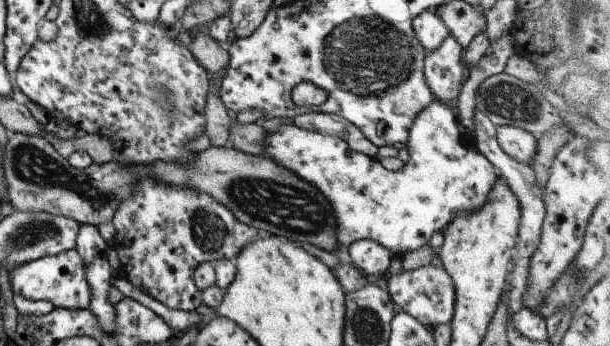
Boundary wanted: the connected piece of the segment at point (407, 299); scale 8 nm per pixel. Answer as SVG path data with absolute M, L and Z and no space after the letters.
M425 266L409 272L402 271L389 278L387 290L394 295L396 307L407 312L427 328L449 325L455 310L455 290L453 280L443 266Z

